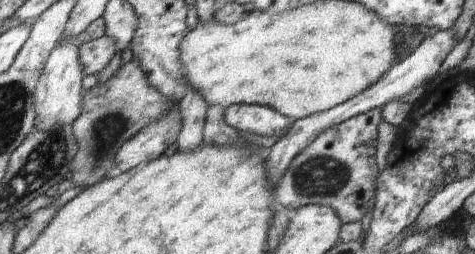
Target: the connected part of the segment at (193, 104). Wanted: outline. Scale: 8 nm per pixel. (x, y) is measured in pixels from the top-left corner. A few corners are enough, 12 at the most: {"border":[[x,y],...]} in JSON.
{"border":[[186,85],[178,151],[204,141],[208,103]]}

